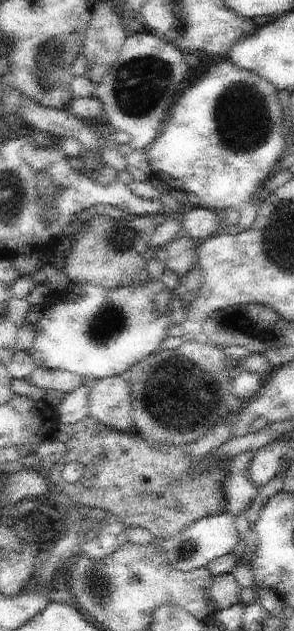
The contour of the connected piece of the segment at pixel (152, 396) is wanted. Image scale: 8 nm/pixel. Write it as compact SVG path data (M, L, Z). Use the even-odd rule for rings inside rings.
M191 339L182 343L179 349L173 351L159 351L145 357L139 365L129 371L129 381L132 387L132 414L136 428L142 438L152 446L181 446L191 445L205 437L205 433L221 422L233 423L237 421L239 413L245 409L247 400L239 397L233 391L234 379L229 377L229 369L234 361L225 355L223 348Z

